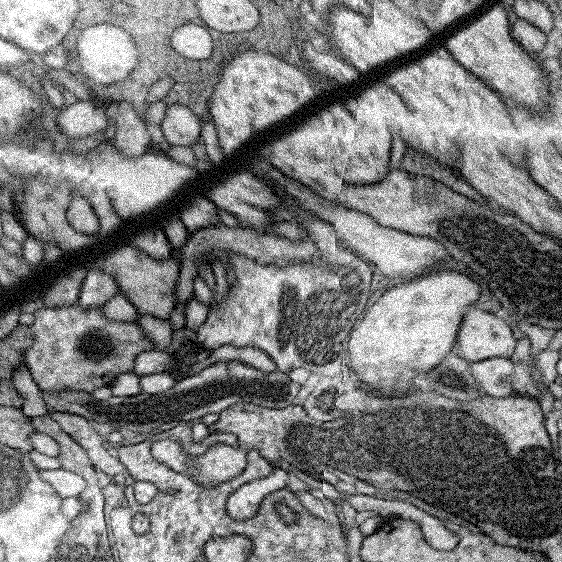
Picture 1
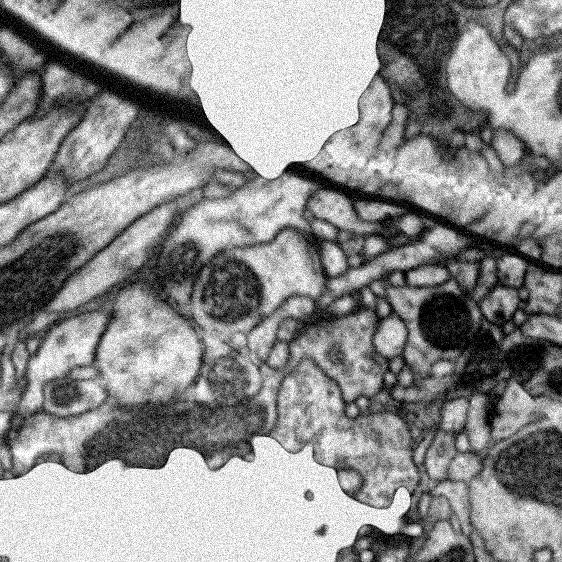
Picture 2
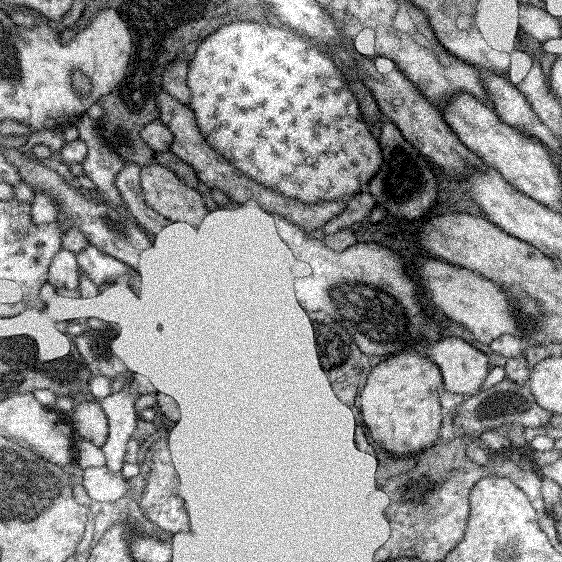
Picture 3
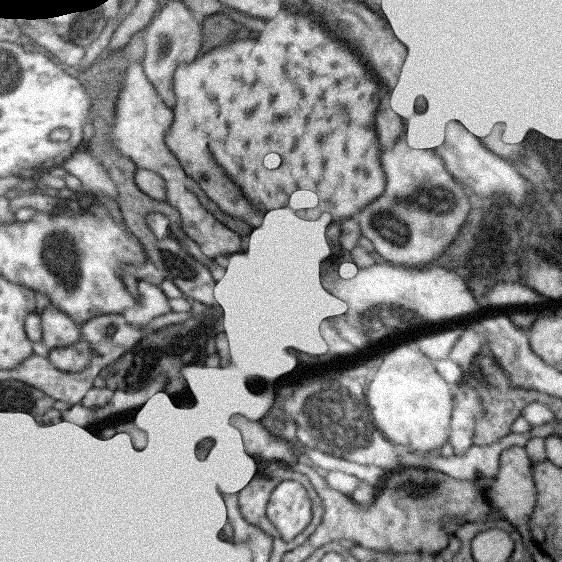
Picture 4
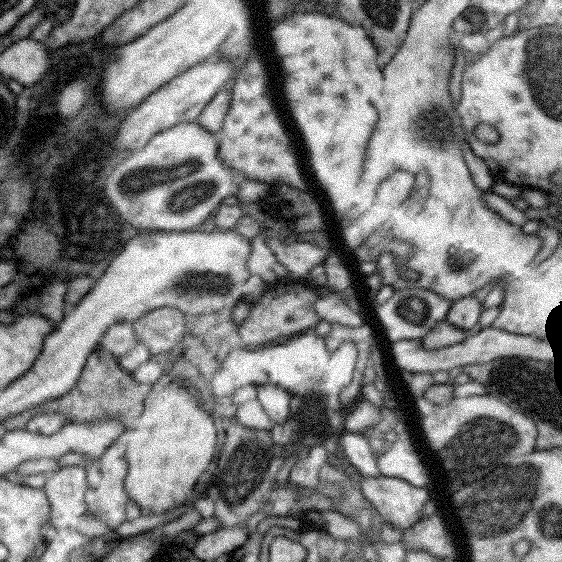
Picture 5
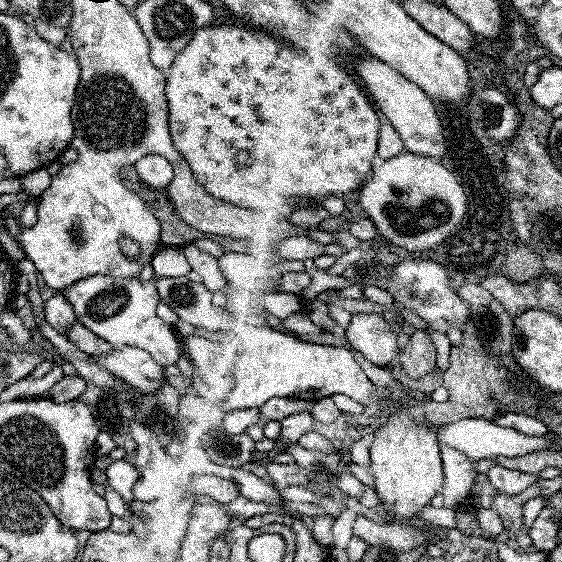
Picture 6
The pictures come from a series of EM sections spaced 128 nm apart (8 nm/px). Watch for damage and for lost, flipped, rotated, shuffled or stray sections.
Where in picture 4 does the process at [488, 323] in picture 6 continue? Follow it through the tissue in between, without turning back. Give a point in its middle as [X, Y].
[501, 402]

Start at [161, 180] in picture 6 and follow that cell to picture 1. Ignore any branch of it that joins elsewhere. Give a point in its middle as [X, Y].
[181, 125]

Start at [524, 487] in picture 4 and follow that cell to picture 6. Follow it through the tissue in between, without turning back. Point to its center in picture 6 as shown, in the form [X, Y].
[507, 481]

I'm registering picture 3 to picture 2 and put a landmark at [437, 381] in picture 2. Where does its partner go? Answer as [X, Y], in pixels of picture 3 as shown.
[112, 401]

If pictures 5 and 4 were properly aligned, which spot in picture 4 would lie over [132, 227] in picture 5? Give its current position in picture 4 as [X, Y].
[448, 261]

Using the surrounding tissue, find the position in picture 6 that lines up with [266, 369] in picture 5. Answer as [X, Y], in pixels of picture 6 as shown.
[311, 373]

